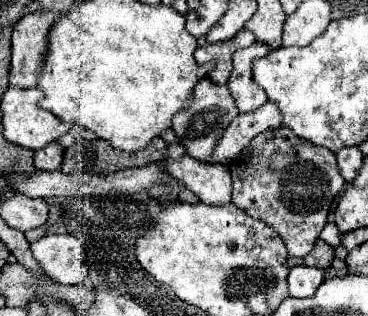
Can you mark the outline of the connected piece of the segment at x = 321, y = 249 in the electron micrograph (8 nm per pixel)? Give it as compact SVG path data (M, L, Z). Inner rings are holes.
M318 240L314 250L302 258L302 260L296 260L296 258L288 258L288 266L298 266L298 264L304 264L304 266L316 266L316 268L330 268L334 260L334 248L328 246L324 240Z

